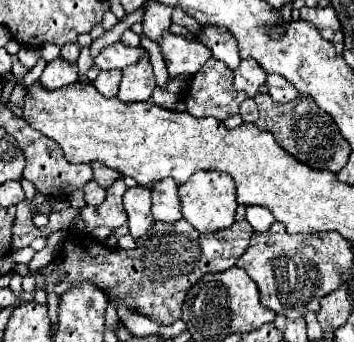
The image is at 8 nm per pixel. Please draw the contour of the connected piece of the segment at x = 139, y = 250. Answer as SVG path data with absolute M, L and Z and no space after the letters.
M180 219L176 223L154 221L152 229L144 237L138 237L136 239L136 249L132 249L132 251L126 251L126 249L120 249L120 247L110 249L110 247L106 247L104 243L100 243L98 239L94 239L88 233L68 233L66 239L64 239L64 243L62 243L62 249L60 249L58 257L52 263L48 263L48 265L42 267L42 275L64 273L64 279L60 279L56 283L56 287L54 287L54 291L56 291L58 297L64 295L66 291L70 291L74 285L86 281L86 283L92 283L98 289L102 289L114 305L124 303L130 311L134 311L138 315L150 317L150 319L154 319L160 325L170 325L176 319L180 319L180 315L182 315L182 303L184 303L184 297L186 297L188 289L204 273L220 273L220 271L226 271L226 269L234 267L236 261L246 253L248 245L250 245L252 233L254 233L254 229L252 229L252 225L246 219L234 223L228 229L214 231L210 235L198 233L186 219Z

